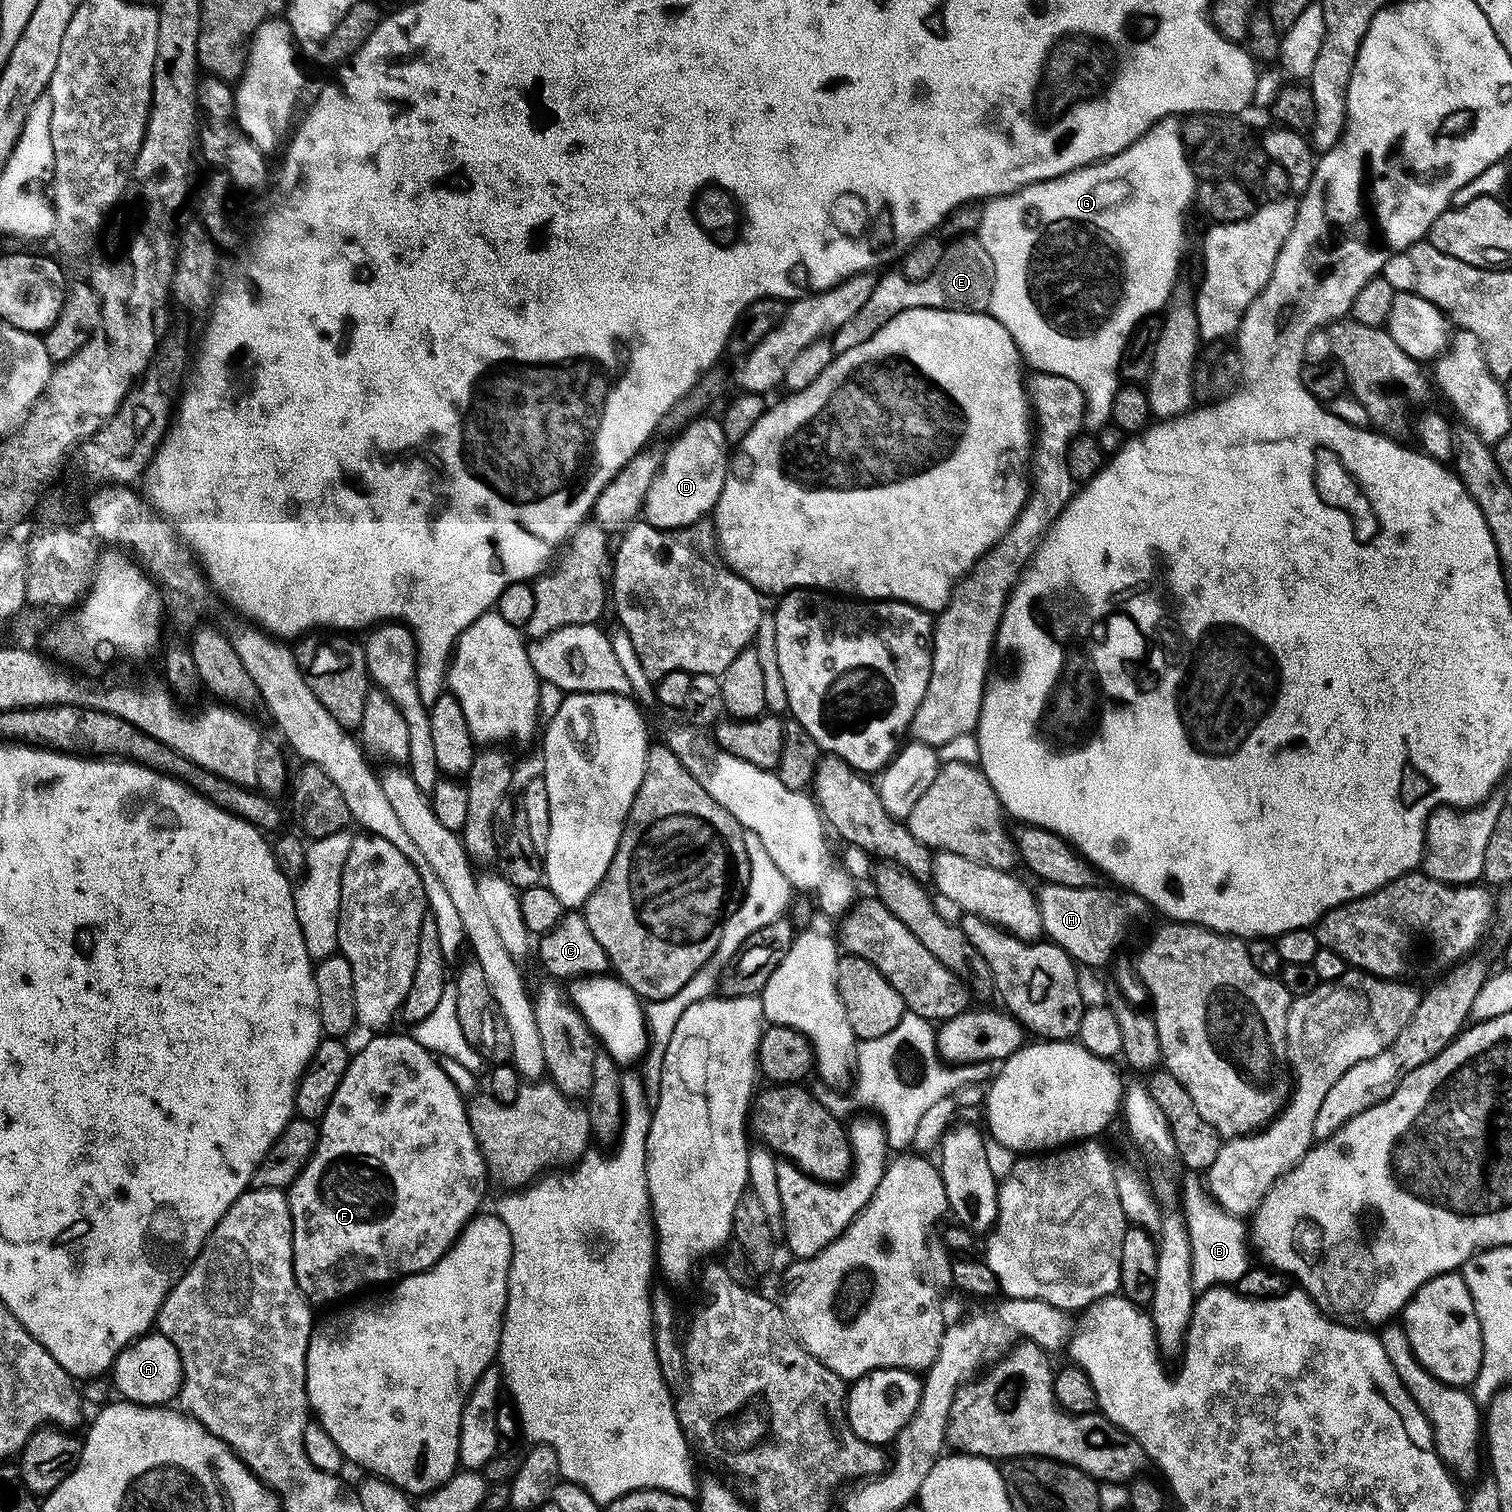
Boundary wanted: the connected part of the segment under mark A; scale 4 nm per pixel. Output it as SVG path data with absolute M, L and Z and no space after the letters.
M159 1332L141 1336L116 1356L112 1367L114 1384L125 1401L152 1407L171 1403L183 1384L183 1364L177 1348Z

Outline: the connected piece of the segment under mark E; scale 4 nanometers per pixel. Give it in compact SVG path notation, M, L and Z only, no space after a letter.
M965 234L953 239L951 243L947 245L941 264L925 280L911 281L900 270L885 271L885 276L879 277L874 294L870 294L870 299L863 304L862 310L858 310L858 314L854 314L854 318L850 318L846 326L835 332L830 342L833 349L842 353L866 342L866 338L874 338L877 330L886 326L890 318L902 314L902 310L955 308L957 312L985 311L992 297L992 280L995 278L995 268L990 254L986 252L986 246L976 234Z

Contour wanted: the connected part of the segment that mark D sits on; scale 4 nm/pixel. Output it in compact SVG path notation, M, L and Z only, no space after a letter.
M703 416L689 423L663 455L660 469L647 488L642 509L645 521L655 528L684 528L707 517L716 507L728 473L730 445L720 420L710 417Z

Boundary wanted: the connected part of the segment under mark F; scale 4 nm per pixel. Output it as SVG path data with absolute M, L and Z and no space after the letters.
M376 1034L372 1041L361 1050L360 1053L353 1055L346 1066L346 1074L342 1074L342 1082L338 1082L338 1090L334 1090L334 1098L330 1098L330 1106L326 1106L323 1116L318 1121L318 1139L316 1148L312 1152L312 1157L306 1162L306 1166L298 1174L298 1178L287 1189L288 1205L290 1206L290 1214L292 1215L292 1261L294 1262L294 1278L300 1291L303 1292L305 1298L313 1305L328 1304L331 1300L340 1300L343 1296L348 1296L351 1292L356 1292L359 1288L364 1288L367 1284L384 1284L395 1282L401 1276L410 1276L414 1272L424 1272L428 1268L432 1268L439 1262L442 1257L448 1253L456 1237L460 1235L460 1231L464 1225L481 1211L480 1203L484 1200L484 1191L490 1185L490 1177L488 1174L488 1167L484 1165L484 1155L480 1153L478 1142L474 1138L474 1130L468 1121L468 1109L466 1107L465 1099L456 1083L448 1077L445 1065L432 1052L422 1047L419 1042L413 1039L411 1035L406 1036L384 1036L388 1034Z

